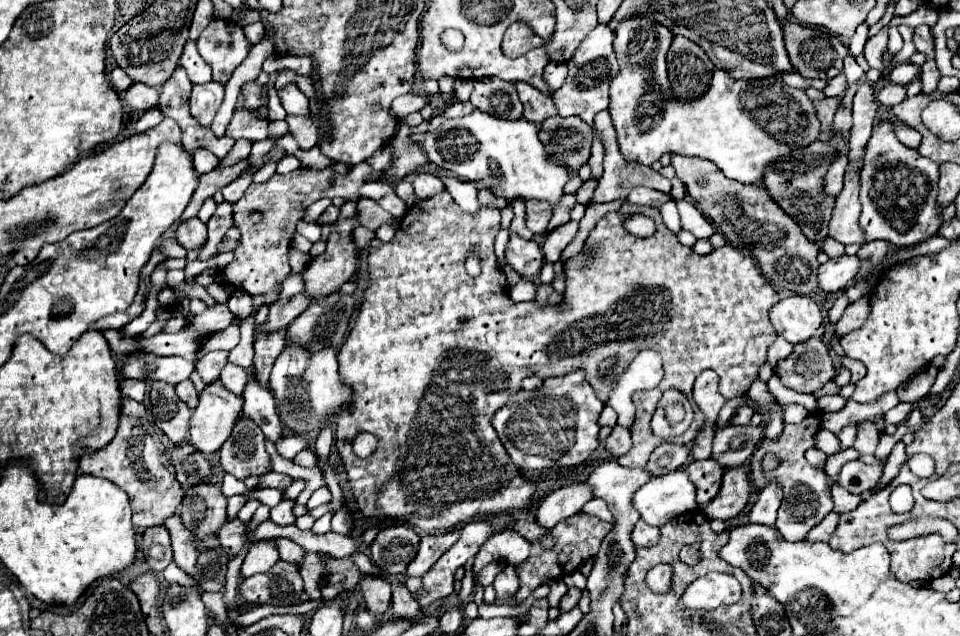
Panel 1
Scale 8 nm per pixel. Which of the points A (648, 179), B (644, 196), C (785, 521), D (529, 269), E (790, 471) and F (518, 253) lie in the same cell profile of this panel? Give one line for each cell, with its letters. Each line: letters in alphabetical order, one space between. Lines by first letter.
A
B
C E
D F

